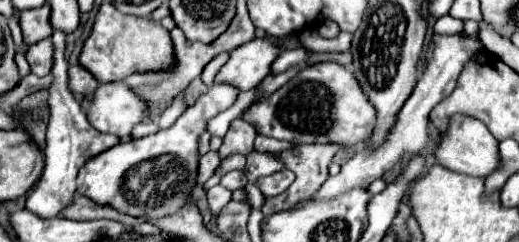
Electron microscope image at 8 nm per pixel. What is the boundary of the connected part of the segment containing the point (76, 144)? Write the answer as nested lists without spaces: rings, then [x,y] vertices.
[[[54,31],[52,41],[56,45],[56,53],[54,53],[54,67],[52,67],[54,83],[50,87],[50,99],[48,99],[50,123],[48,123],[48,133],[46,133],[48,147],[44,151],[46,167],[44,167],[44,173],[38,179],[38,183],[26,195],[26,209],[42,219],[58,217],[66,207],[70,207],[70,199],[74,199],[74,195],[76,195],[76,175],[78,175],[82,163],[86,163],[86,159],[92,159],[94,155],[98,155],[102,151],[108,151],[110,147],[114,147],[120,141],[116,135],[102,133],[90,125],[86,111],[82,109],[78,99],[68,89],[68,73],[66,73],[68,63],[64,61],[66,35],[62,31]]]

